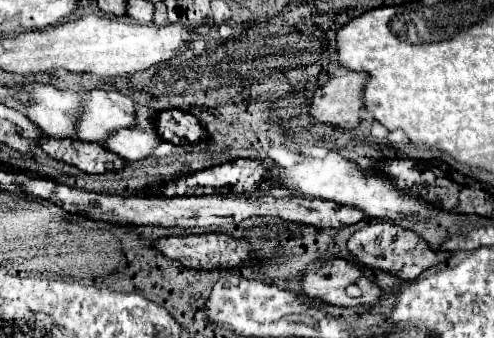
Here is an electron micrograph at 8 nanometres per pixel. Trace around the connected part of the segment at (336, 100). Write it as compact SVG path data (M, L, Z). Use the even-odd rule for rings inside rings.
M362 72L334 76L314 92L310 116L320 124L330 124L340 130L356 128L360 122L364 82L366 74Z

